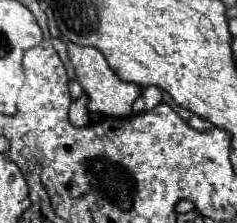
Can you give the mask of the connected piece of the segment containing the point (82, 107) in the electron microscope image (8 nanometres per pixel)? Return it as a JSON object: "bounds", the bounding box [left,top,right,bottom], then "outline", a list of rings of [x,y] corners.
{"bounds":[70,96,90,126],"outline":[[[82,96],[82,98],[78,98],[76,102],[72,102],[70,104],[70,124],[72,126],[88,126],[90,124],[90,114],[88,114],[88,110],[86,110],[86,102],[88,102],[88,98],[86,96]]]}

